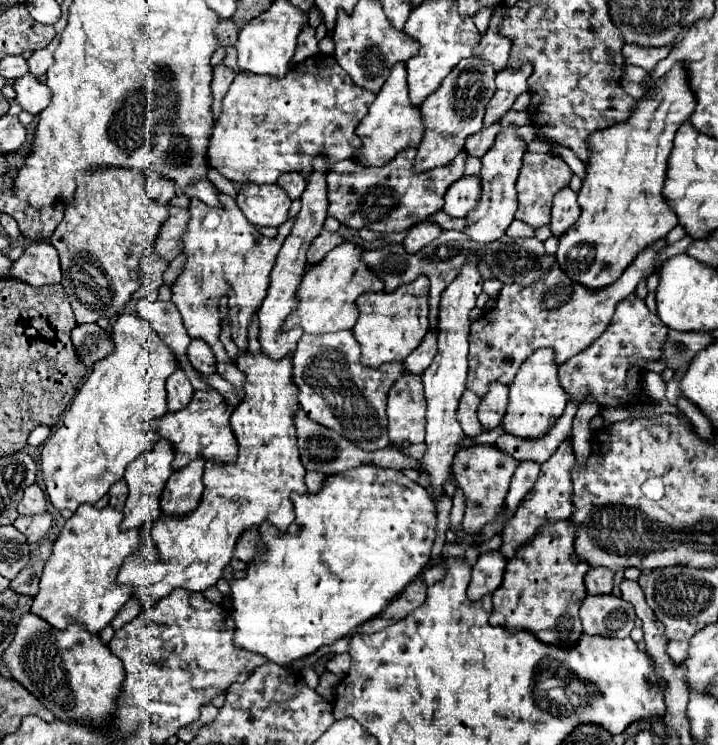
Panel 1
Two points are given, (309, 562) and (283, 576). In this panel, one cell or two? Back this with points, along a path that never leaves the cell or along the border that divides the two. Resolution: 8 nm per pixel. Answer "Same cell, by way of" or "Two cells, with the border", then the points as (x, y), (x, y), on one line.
Same cell, by way of (295, 571)

